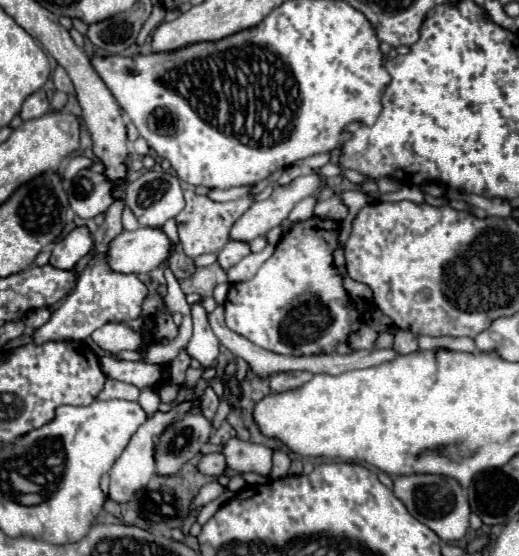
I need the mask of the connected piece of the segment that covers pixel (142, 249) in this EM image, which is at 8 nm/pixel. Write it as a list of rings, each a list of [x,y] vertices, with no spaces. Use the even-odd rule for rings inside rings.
[[[158,228],[122,230],[112,244],[108,244],[106,260],[114,272],[152,272],[170,252],[168,236]]]

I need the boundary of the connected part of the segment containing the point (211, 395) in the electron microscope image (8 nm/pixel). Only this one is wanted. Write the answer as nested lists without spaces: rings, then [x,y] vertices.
[[[208,383],[208,387],[204,392],[204,396],[201,403],[201,411],[207,419],[211,420],[214,417],[218,409],[219,402],[220,401],[218,396],[212,389],[210,383]]]

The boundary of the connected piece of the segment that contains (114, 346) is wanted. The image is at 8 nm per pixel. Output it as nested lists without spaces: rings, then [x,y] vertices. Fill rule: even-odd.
[[[104,324],[96,332],[92,332],[92,340],[106,352],[120,350],[138,350],[142,344],[142,334],[134,332],[126,324]]]

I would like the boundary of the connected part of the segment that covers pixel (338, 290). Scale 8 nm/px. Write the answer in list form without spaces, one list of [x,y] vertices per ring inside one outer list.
[[[312,216],[308,220],[292,224],[276,244],[274,254],[260,266],[256,276],[246,282],[230,286],[224,304],[226,326],[230,330],[242,330],[242,336],[252,340],[260,348],[290,356],[328,354],[334,352],[340,342],[348,342],[348,336],[356,332],[362,322],[358,310],[350,302],[350,296],[344,288],[344,276],[338,272],[334,264],[334,252],[340,246],[338,236],[340,236],[338,222],[330,218]]]

